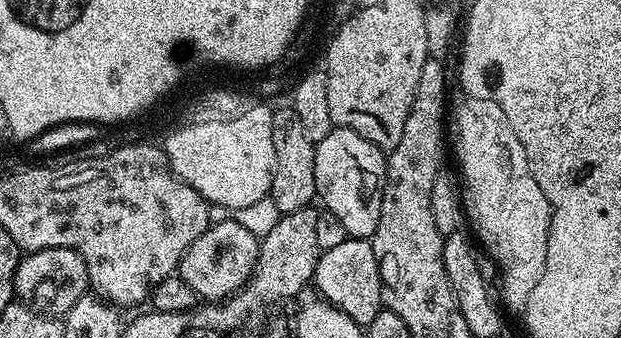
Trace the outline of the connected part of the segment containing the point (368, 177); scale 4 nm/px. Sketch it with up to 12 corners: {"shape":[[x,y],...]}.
{"shape":[[342,126],[316,143],[317,198],[372,239],[386,151]]}

